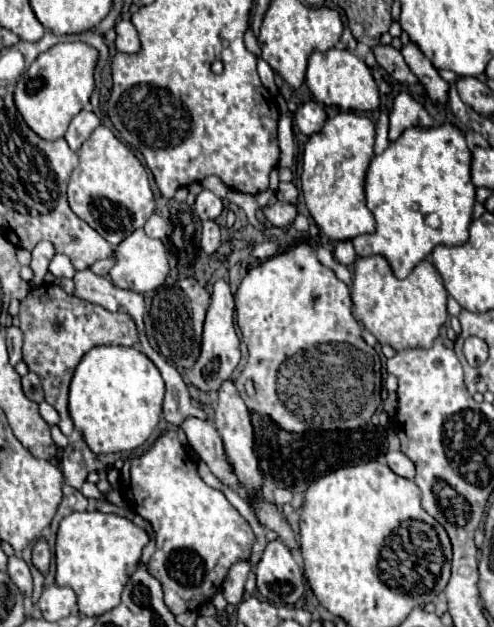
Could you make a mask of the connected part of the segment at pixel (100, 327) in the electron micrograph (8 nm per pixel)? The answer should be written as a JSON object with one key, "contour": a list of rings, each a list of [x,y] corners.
{"contour":[[[42,283],[34,287],[20,303],[20,329],[24,333],[24,361],[34,371],[44,389],[46,401],[60,413],[58,427],[70,437],[74,425],[68,413],[68,387],[76,365],[96,345],[126,345],[138,343],[138,329],[128,313],[112,313],[100,305],[90,305],[74,295],[68,295],[54,283]]]}

